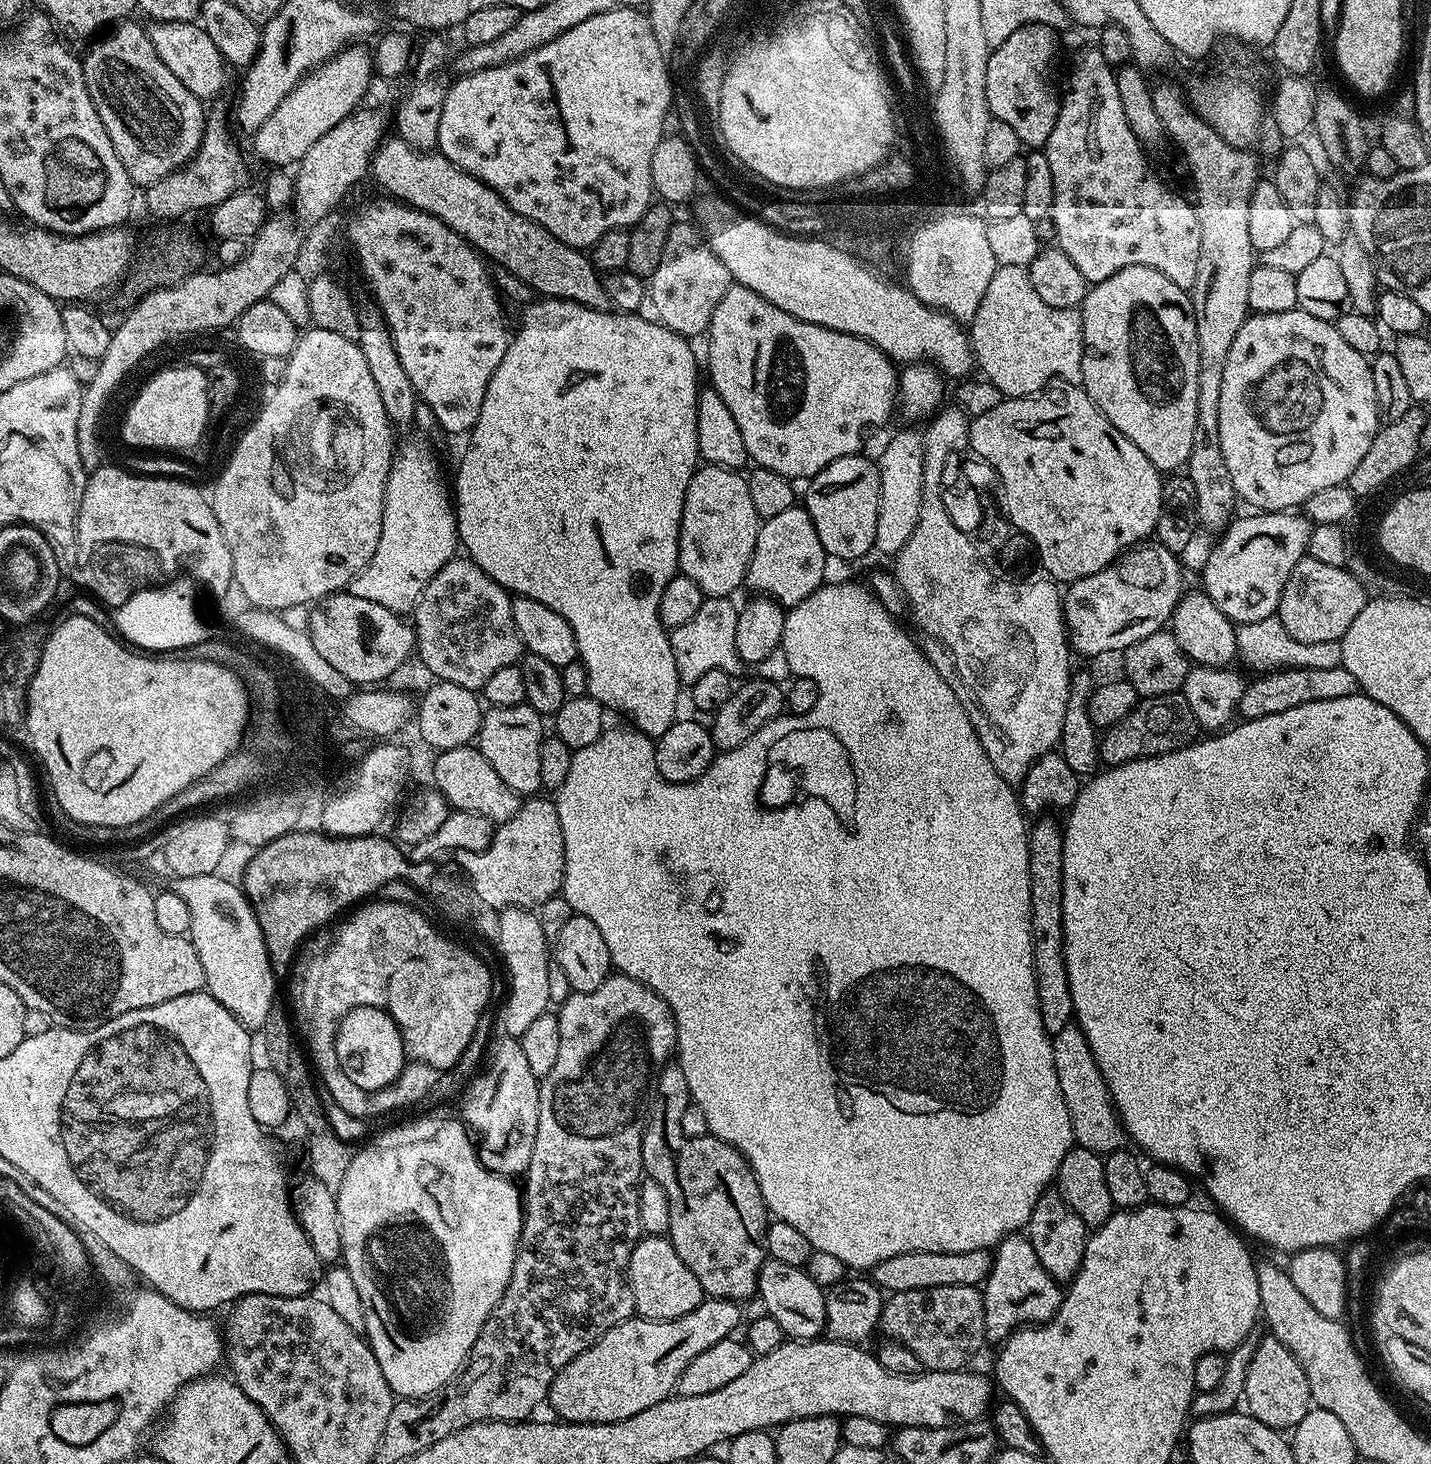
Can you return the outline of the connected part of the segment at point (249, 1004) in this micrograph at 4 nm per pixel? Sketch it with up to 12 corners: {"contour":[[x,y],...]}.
{"contour":[[178,876],[204,988],[249,1030],[277,1003],[243,887]]}

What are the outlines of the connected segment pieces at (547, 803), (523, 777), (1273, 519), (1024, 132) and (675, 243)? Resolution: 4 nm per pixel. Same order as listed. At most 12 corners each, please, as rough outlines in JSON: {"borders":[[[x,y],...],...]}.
{"borders":[[[525,799],[484,851],[529,910],[564,886],[556,801]],[[527,704],[489,707],[478,747],[522,798],[539,793],[546,729]],[[1296,510],[1233,519],[1203,592],[1233,625],[1277,615],[1313,523]],[[1023,24],[991,49],[986,102],[1028,150],[1062,99],[1056,36]],[[673,223],[646,284],[655,319],[703,337],[734,283],[701,229]]]}

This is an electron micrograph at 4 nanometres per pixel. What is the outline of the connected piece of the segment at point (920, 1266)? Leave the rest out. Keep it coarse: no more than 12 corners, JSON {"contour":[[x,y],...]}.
{"contour":[[989,1249],[894,1254],[870,1269],[891,1294],[983,1285]]}

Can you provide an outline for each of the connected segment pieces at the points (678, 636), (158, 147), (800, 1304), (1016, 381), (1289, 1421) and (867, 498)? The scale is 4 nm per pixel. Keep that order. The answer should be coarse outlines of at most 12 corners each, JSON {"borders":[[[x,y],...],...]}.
{"borders":[[[709,596],[671,629],[681,685],[709,670],[739,677],[740,608]],[[117,23],[83,57],[86,90],[134,182],[200,148],[205,105]],[[768,1258],[756,1283],[763,1311],[789,1340],[825,1335],[825,1289]],[[999,265],[968,333],[1007,399],[1082,382],[1077,307]],[[1274,1335],[1250,1358],[1251,1419],[1295,1428],[1313,1407],[1306,1370]],[[864,454],[807,481],[802,506],[833,561],[878,544],[880,470]]]}

